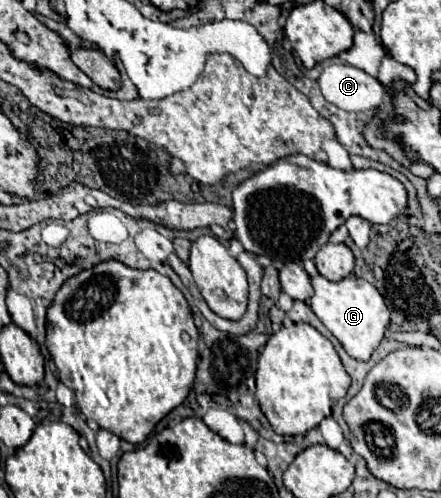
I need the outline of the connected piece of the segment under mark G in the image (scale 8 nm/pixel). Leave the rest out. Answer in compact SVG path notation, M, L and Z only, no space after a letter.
M318 275L312 279L312 287L314 287L314 295L310 297L308 305L316 313L316 317L342 343L342 347L350 357L368 361L372 351L384 339L384 331L390 323L390 311L378 289L364 279L358 279L356 275L350 275L336 283Z

